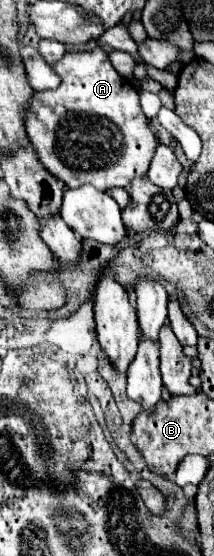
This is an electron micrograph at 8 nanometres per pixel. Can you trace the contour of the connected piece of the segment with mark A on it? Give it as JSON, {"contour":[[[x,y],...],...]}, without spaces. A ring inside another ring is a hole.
{"contour":[[[94,48],[90,52],[66,52],[62,60],[52,64],[52,70],[62,78],[60,86],[56,90],[34,92],[26,108],[24,128],[36,158],[68,188],[80,188],[84,184],[92,184],[98,190],[108,190],[114,186],[128,188],[132,178],[146,174],[152,152],[158,144],[150,122],[140,108],[138,90],[112,68],[108,54],[102,48]]]}

